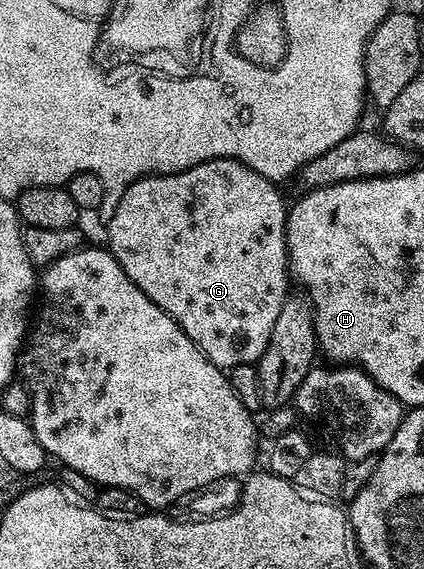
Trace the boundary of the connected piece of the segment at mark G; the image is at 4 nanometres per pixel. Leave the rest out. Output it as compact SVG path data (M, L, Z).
M215 157L209 161L198 163L189 169L183 169L180 173L158 173L149 175L147 177L140 177L137 181L133 181L128 186L126 192L120 196L119 203L116 204L114 215L107 218L106 225L108 225L108 242L107 248L114 255L114 259L118 259L118 263L122 267L122 271L126 271L126 275L130 275L130 279L144 294L152 300L155 305L162 307L162 311L166 311L166 315L170 315L170 319L174 319L174 323L178 323L178 327L182 327L182 331L186 331L186 335L193 341L193 343L206 354L209 359L215 363L220 369L230 371L239 365L256 365L260 360L262 351L266 351L266 343L270 343L270 331L274 331L274 322L278 320L278 311L282 311L282 303L284 298L289 296L290 289L288 289L288 281L290 285L290 274L288 272L288 210L289 206L284 205L284 197L279 193L277 186L273 182L268 181L262 175L258 175L258 171L254 171L250 167L246 167L240 161L236 161L232 157Z

